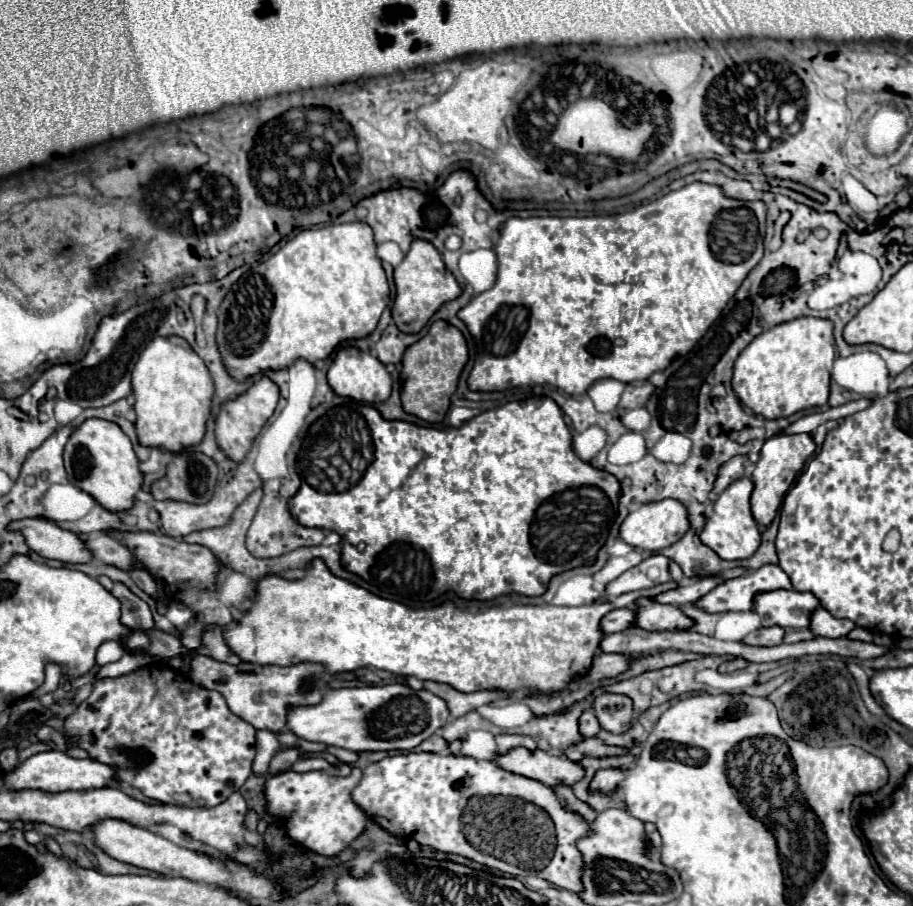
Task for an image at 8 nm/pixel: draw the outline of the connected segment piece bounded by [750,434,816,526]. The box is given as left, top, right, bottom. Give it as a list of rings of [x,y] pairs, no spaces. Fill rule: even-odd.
[[[776,434],[764,442],[756,468],[752,472],[754,492],[750,498],[752,514],[758,524],[768,526],[774,520],[784,494],[790,490],[798,472],[802,470],[804,462],[814,454],[814,450],[816,450],[816,444],[812,440],[812,434]]]

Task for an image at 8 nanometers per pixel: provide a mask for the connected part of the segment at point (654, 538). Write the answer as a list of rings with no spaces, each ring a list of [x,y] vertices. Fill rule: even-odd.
[[[664,498],[658,502],[646,502],[638,510],[630,512],[620,524],[618,538],[634,548],[642,548],[648,552],[660,552],[662,548],[668,548],[674,542],[678,542],[686,534],[686,530],[688,530],[688,512],[684,510],[684,504],[672,498]]]

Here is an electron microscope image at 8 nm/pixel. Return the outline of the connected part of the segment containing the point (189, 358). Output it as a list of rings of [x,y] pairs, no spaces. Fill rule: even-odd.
[[[152,338],[134,364],[132,390],[136,396],[136,432],[142,446],[180,452],[186,446],[196,446],[204,438],[214,384],[206,364],[184,338]]]

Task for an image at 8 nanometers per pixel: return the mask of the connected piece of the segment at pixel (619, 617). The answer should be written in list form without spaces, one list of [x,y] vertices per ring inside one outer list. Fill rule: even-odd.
[[[616,608],[600,620],[600,630],[604,634],[612,634],[612,632],[622,632],[632,624],[636,624],[636,622],[632,622],[632,610],[630,608]]]

